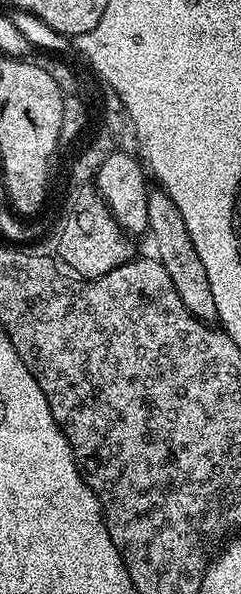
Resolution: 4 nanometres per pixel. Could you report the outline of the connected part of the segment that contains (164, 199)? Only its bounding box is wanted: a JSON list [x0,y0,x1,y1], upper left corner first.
[147,190,217,322]

